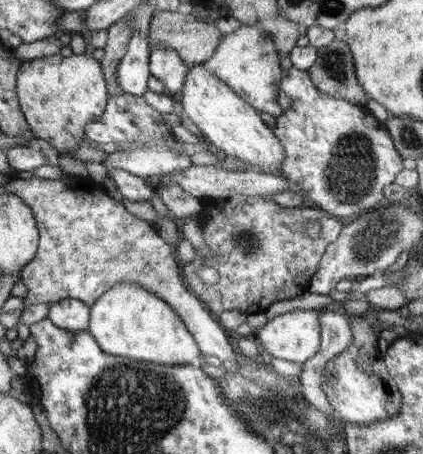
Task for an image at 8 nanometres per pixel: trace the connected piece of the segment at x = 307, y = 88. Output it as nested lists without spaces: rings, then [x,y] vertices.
[[[298,68],[283,70],[283,80],[279,83],[283,93],[292,101],[291,109],[277,118],[274,135],[283,143],[287,157],[282,163],[284,177],[303,189],[303,196],[310,205],[337,218],[357,217],[364,211],[375,209],[384,199],[383,189],[395,181],[403,171],[403,158],[390,139],[386,126],[370,113],[366,106],[351,104],[350,101],[323,93],[315,88],[309,71]]]

